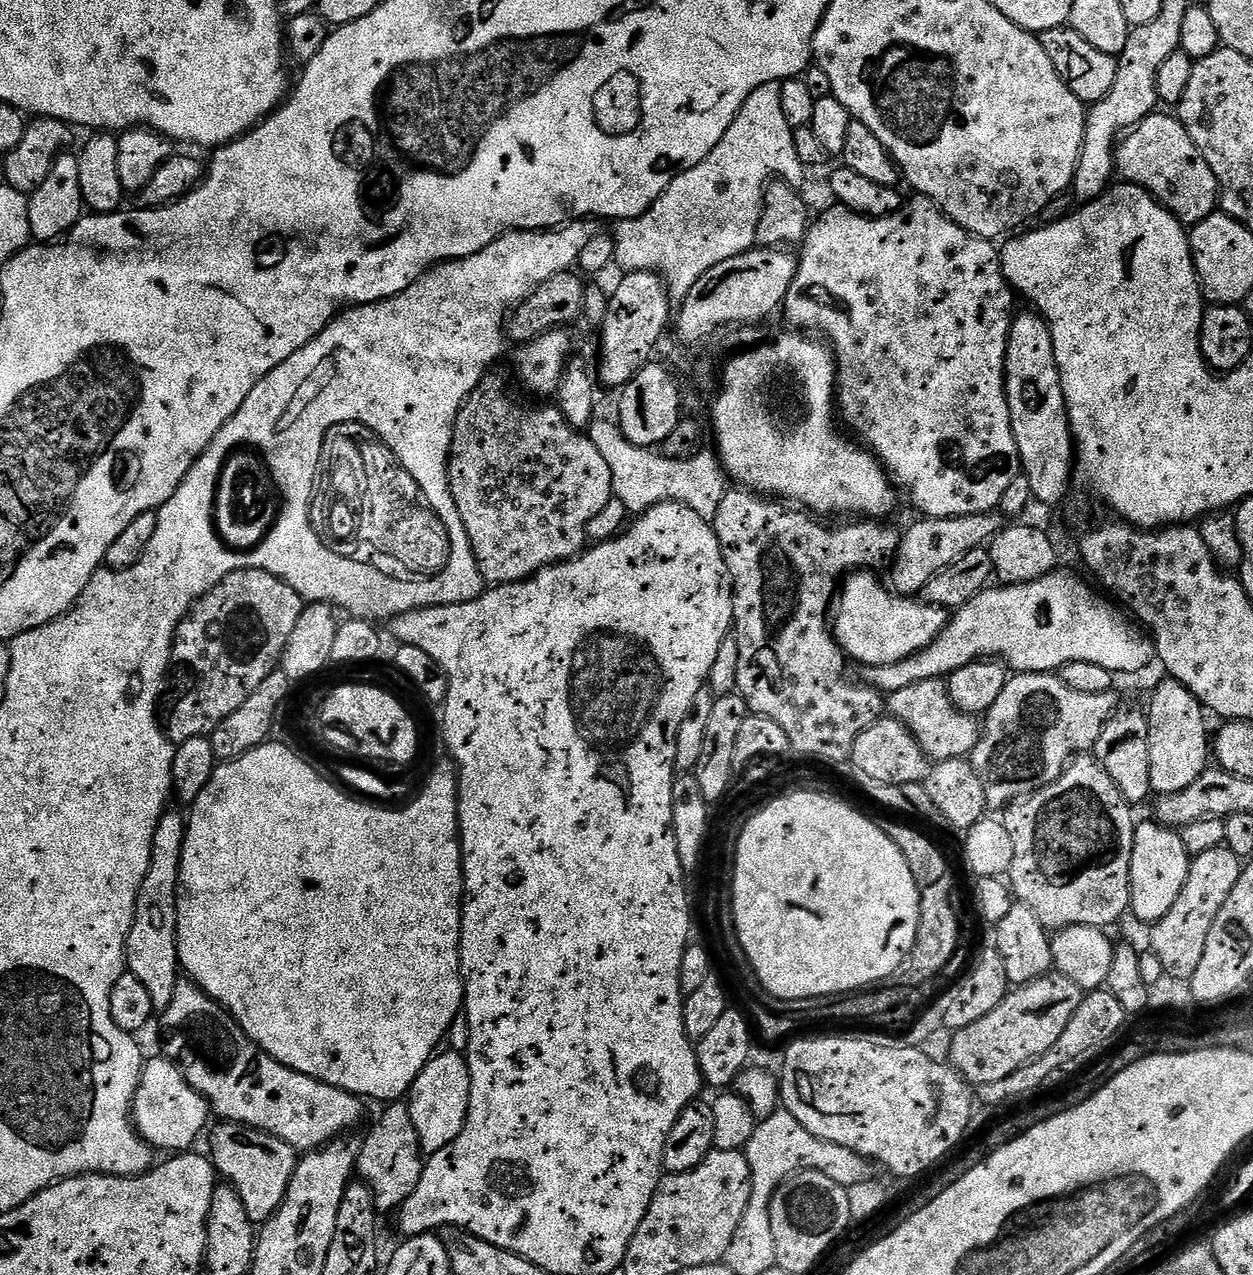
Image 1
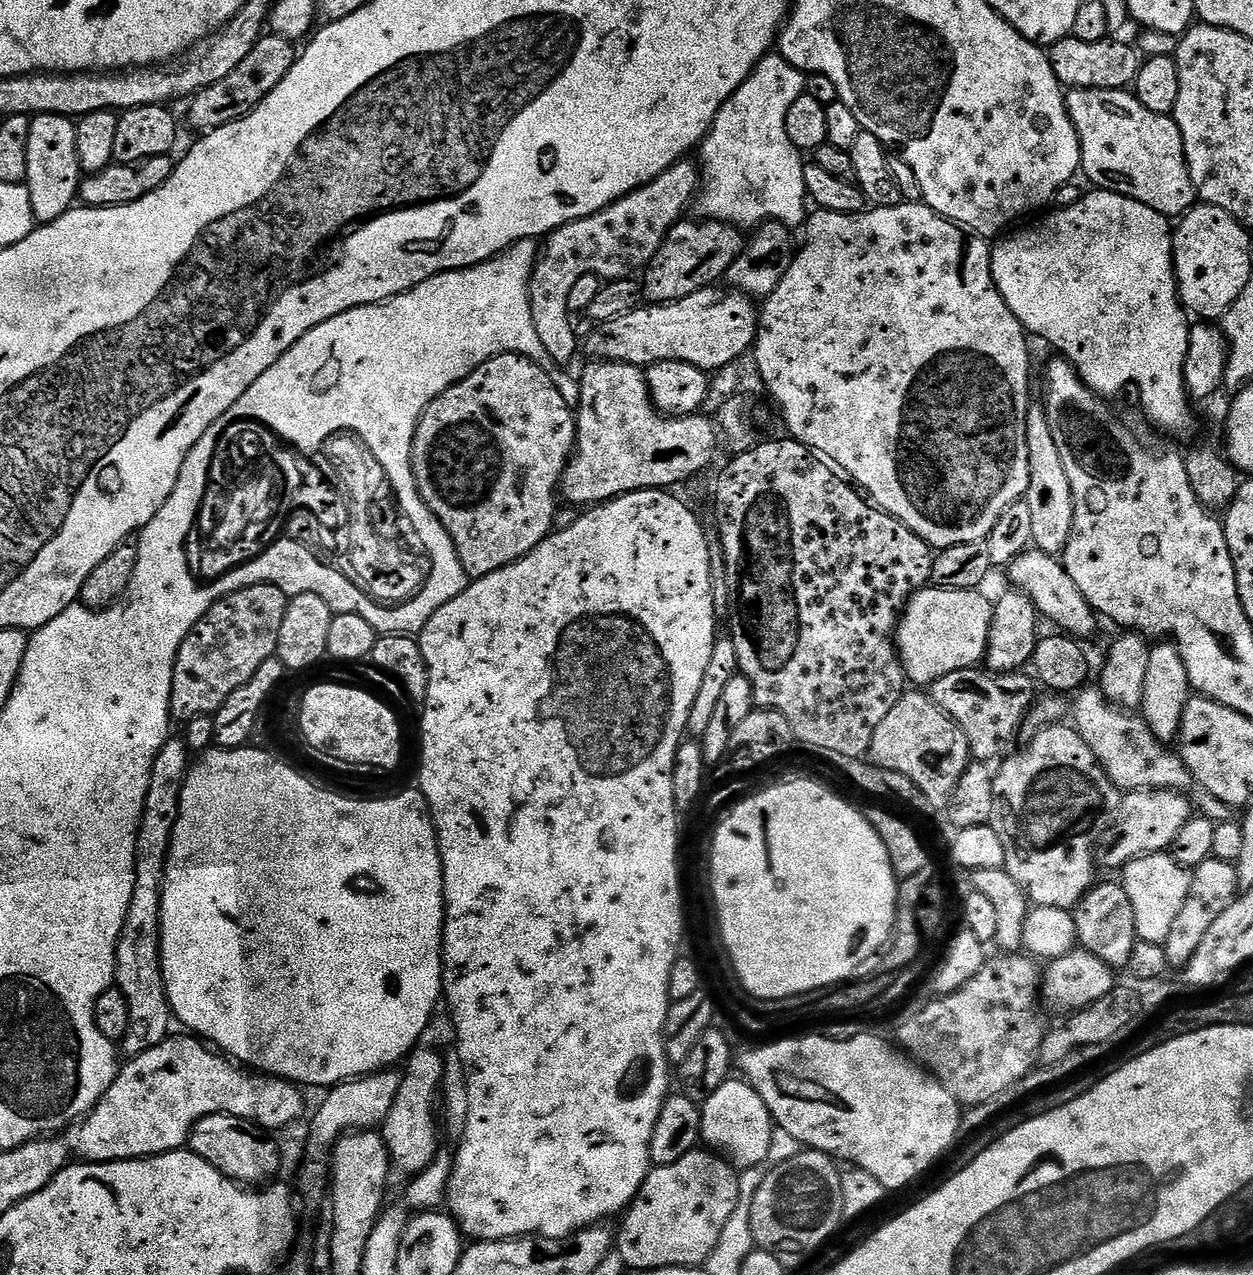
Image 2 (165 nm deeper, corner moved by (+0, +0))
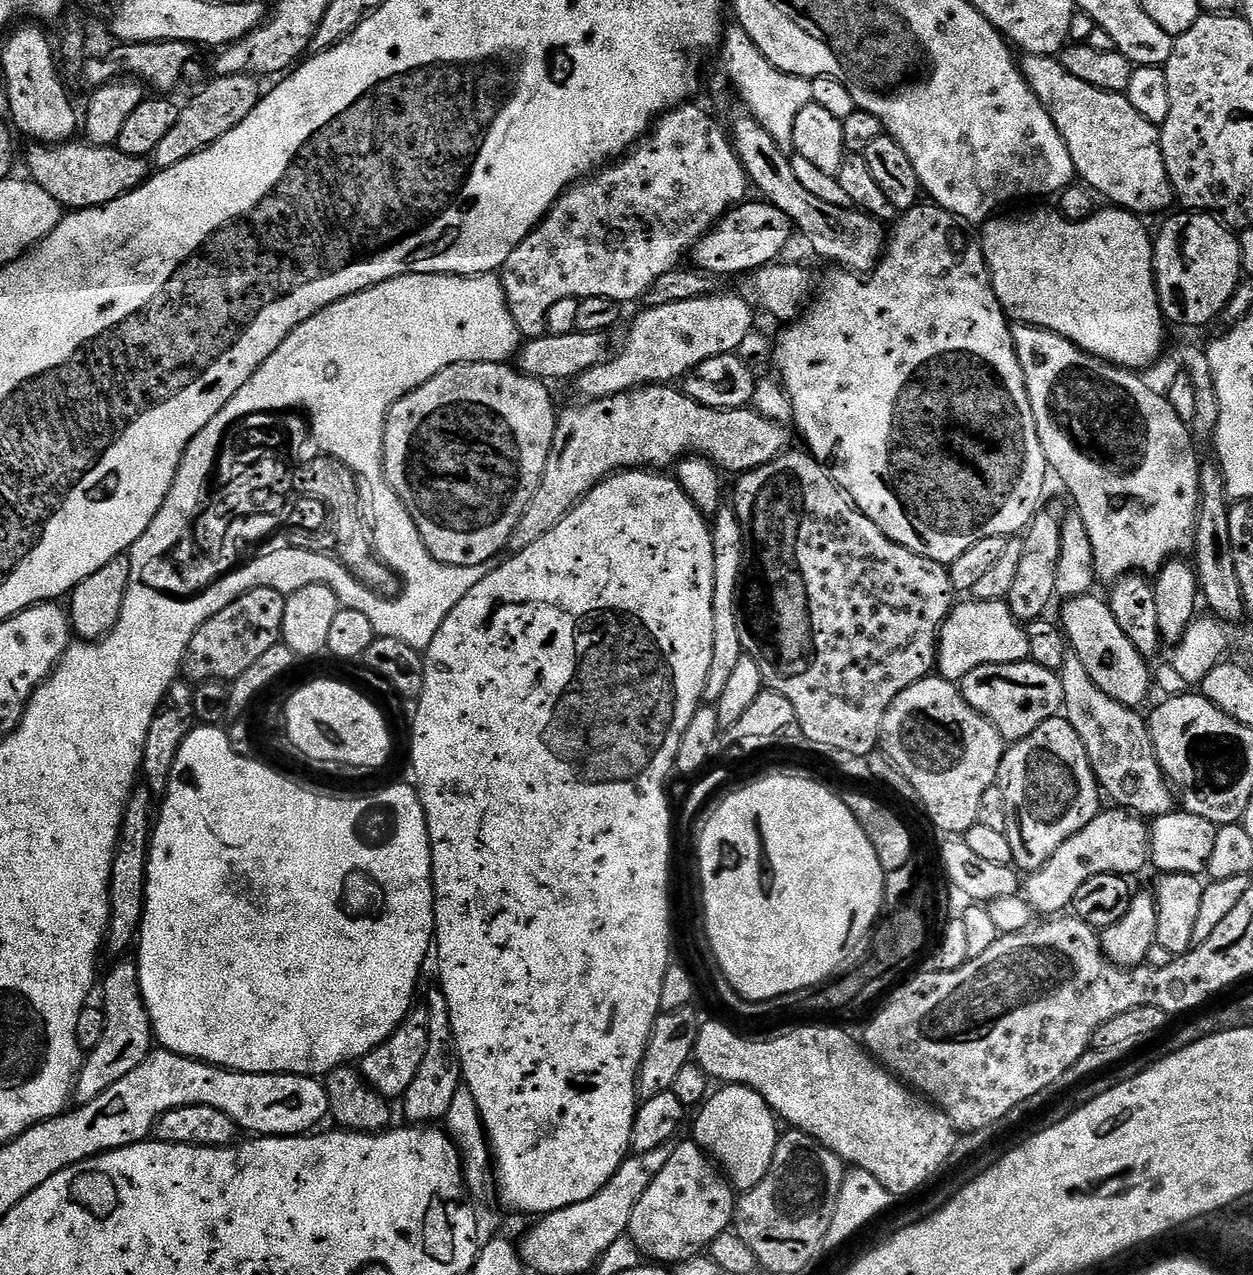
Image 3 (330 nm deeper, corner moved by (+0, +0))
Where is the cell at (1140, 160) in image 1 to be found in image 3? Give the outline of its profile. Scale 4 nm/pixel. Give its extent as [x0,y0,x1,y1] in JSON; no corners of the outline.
[1022,55,1176,218]

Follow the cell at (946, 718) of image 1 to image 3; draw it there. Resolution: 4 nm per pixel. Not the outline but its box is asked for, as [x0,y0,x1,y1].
[958,660,1063,742]

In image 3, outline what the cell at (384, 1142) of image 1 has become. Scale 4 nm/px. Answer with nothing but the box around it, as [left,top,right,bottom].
[402,990,462,1126]

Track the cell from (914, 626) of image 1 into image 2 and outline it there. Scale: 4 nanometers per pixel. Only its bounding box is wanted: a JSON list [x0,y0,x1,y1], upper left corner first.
[896,586,993,686]

